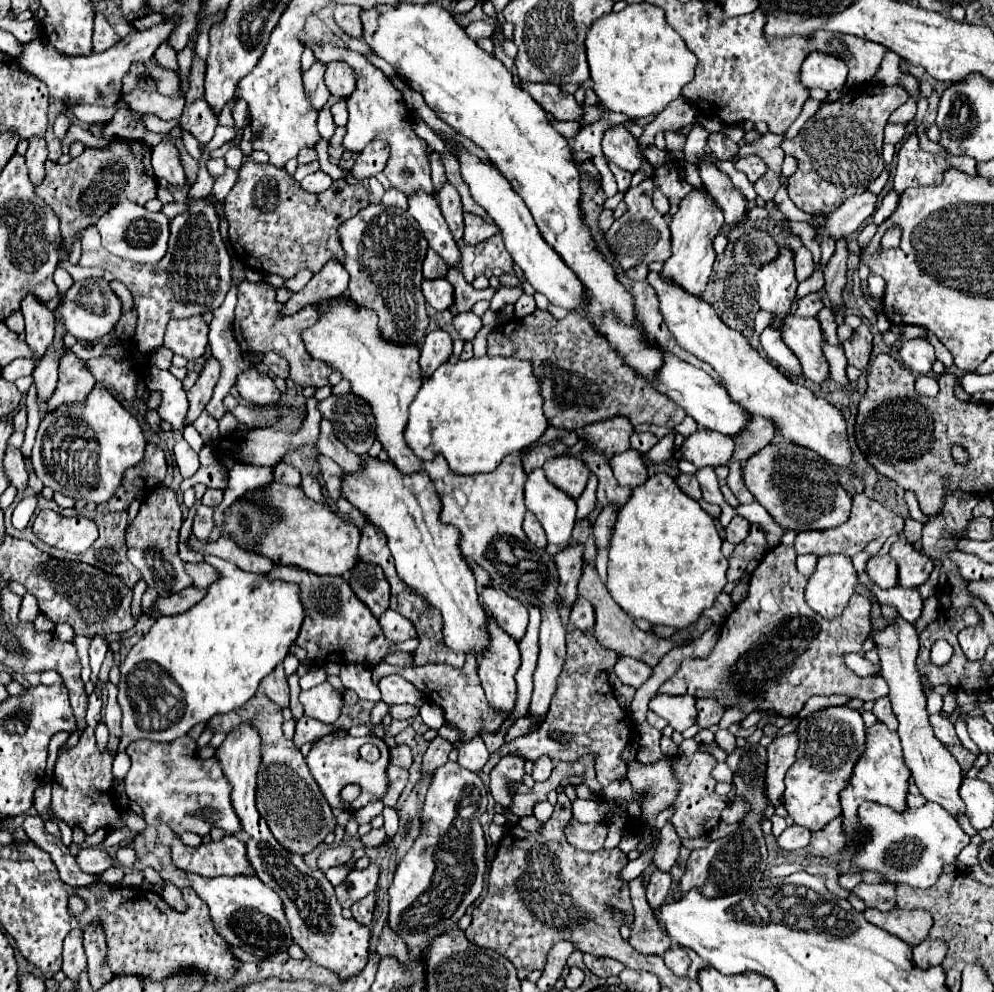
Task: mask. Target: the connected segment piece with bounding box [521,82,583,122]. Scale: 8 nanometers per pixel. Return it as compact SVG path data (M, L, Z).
M521 82L521 86L533 96L533 100L549 112L555 120L581 120L583 108L575 102L573 94L563 92L555 84L535 84L535 82Z

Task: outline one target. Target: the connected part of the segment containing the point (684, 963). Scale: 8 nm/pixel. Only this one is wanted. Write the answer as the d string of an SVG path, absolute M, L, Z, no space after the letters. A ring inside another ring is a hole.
M675 946L671 950L667 950L663 954L665 964L669 966L669 970L673 970L677 976L687 976L687 968L689 968L689 956L681 946Z

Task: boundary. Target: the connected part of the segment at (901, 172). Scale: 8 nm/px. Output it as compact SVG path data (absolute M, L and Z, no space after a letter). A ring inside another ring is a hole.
M909 136L909 140L901 146L897 154L893 178L895 192L903 194L907 188L913 186L941 184L943 172L949 168L957 168L961 172L967 172L969 176L975 176L975 166L977 162L969 156L933 156L919 146L917 136Z

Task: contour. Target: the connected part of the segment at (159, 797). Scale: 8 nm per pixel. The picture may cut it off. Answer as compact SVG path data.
M183 736L169 744L137 740L127 746L127 754L131 758L131 770L125 776L127 796L143 808L149 826L169 824L177 836L183 832L207 836L215 826L227 836L235 836L243 830L231 804L231 784L225 780L227 776L223 774L219 760L201 760L193 738Z

